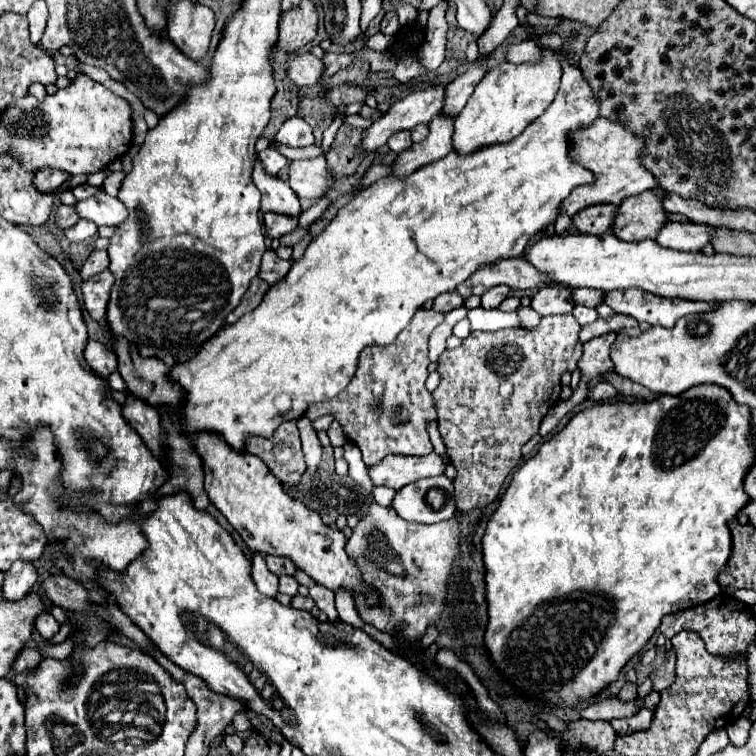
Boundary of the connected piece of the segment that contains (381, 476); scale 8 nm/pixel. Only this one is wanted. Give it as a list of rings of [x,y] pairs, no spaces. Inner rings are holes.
[[[437,452],[427,456],[387,456],[369,468],[369,476],[375,486],[389,486],[399,490],[421,478],[445,474],[447,464],[449,460]]]

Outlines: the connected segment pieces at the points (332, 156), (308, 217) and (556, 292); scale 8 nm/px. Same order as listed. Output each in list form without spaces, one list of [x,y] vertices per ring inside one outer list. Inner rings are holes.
[[[343,124],[337,130],[333,146],[327,152],[327,164],[329,164],[329,170],[335,174],[335,178],[353,174],[357,166],[363,162],[363,156],[365,156],[361,150],[363,132],[365,132],[363,128],[353,128],[349,124]]]
[[[321,198],[317,204],[313,204],[311,208],[307,208],[307,210],[299,216],[299,226],[301,226],[301,228],[309,226],[313,220],[317,220],[317,218],[325,212],[327,206],[329,206],[329,200],[327,200],[327,198]]]
[[[543,286],[531,300],[531,306],[537,314],[549,316],[549,314],[567,314],[575,308],[575,302],[571,298],[569,288],[559,286]]]

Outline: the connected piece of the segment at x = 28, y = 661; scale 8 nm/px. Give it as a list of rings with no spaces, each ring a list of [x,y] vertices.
[[[25,648],[25,650],[17,656],[15,666],[13,666],[13,672],[15,672],[15,674],[31,672],[31,670],[35,670],[35,668],[41,664],[41,660],[43,660],[43,656],[41,656],[39,650],[35,650],[35,648]]]

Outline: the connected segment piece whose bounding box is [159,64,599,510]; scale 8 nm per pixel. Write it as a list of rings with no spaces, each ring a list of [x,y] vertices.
[[[569,64],[563,66],[563,78],[561,78],[561,88],[557,92],[557,98],[553,100],[553,104],[547,108],[547,112],[543,112],[537,120],[533,120],[533,124],[529,124],[521,136],[513,138],[511,142],[505,144],[491,144],[491,146],[483,146],[479,150],[473,150],[469,154],[461,154],[457,150],[453,150],[449,156],[431,162],[427,166],[417,168],[413,174],[409,176],[387,176],[381,178],[377,182],[373,182],[369,188],[361,190],[349,204],[345,204],[337,216],[331,220],[331,224],[307,246],[303,258],[299,262],[293,262],[289,274],[279,280],[275,286],[269,288],[269,292],[265,294],[263,302],[249,314],[241,316],[235,324],[231,326],[223,326],[209,342],[205,342],[199,350],[199,354],[189,360],[187,364],[175,364],[171,368],[171,378],[175,382],[179,382],[185,390],[187,390],[187,402],[181,414],[181,426],[171,424],[169,416],[161,416],[163,418],[163,426],[167,430],[167,440],[165,440],[165,464],[167,470],[171,474],[169,482],[163,484],[163,488],[159,490],[161,494],[169,494],[169,492],[189,492],[193,498],[195,508],[207,508],[209,506],[209,498],[203,490],[203,466],[201,466],[201,458],[195,454],[189,434],[191,432],[201,432],[201,430],[209,430],[209,432],[219,432],[225,442],[229,442],[235,450],[243,450],[245,448],[245,438],[247,436],[271,436],[273,430],[283,422],[283,420],[297,420],[305,414],[307,406],[319,400],[329,400],[333,396],[337,396],[341,390],[345,390],[345,386],[351,382],[355,370],[357,370],[357,358],[359,352],[365,346],[387,346],[391,344],[397,334],[409,324],[409,320],[413,318],[413,314],[417,312],[419,306],[423,306],[427,300],[437,298],[443,292],[453,292],[457,284],[461,284],[463,280],[467,280],[479,266],[501,260],[501,258],[515,258],[521,256],[525,252],[527,242],[539,234],[543,228],[547,228],[549,224],[555,224],[555,218],[559,216],[559,208],[561,202],[571,194],[573,188],[581,186],[581,184],[591,184],[595,182],[595,174],[589,168],[583,168],[579,162],[575,162],[569,154],[571,150],[571,132],[589,128],[595,120],[599,118],[599,100],[593,94],[591,86],[587,84],[587,80],[583,80],[583,74],[579,68],[573,68]]]

